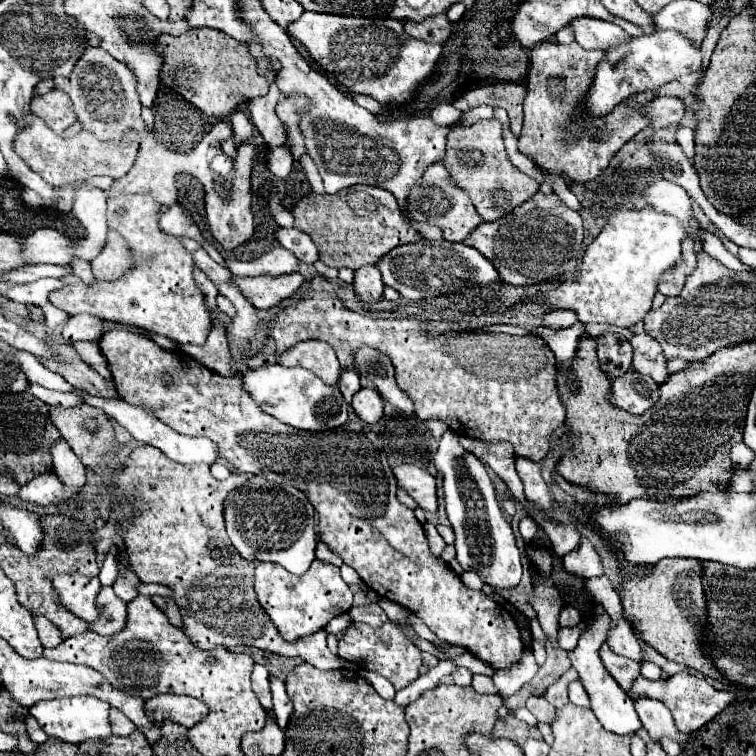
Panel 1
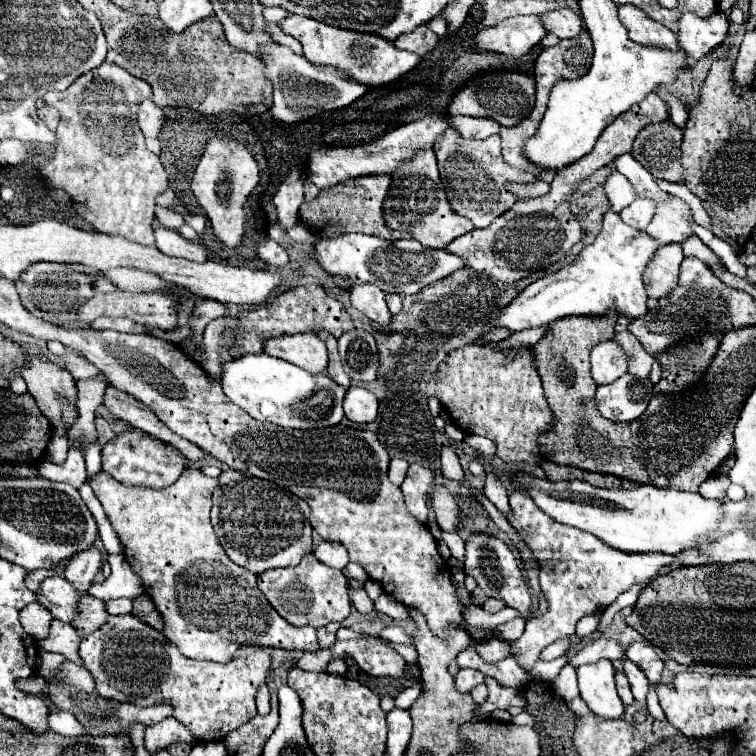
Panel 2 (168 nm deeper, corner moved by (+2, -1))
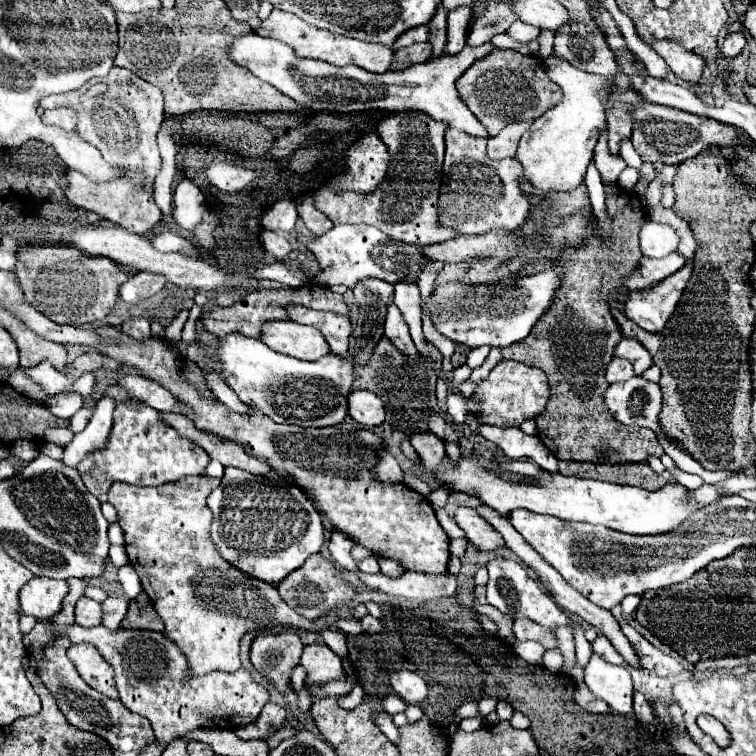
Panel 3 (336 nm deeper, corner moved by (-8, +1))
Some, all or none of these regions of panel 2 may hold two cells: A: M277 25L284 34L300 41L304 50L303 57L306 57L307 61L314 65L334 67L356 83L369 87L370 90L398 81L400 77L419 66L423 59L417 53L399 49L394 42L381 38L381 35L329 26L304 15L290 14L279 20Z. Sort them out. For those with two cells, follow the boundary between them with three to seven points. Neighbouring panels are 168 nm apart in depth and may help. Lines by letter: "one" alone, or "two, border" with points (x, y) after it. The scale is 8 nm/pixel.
A: one

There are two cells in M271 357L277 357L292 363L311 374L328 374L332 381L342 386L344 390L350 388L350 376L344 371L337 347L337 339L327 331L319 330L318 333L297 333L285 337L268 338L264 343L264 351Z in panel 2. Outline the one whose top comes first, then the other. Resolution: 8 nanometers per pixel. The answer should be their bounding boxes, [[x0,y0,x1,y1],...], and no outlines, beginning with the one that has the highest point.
[[317,330,350,390],[263,333,329,375]]

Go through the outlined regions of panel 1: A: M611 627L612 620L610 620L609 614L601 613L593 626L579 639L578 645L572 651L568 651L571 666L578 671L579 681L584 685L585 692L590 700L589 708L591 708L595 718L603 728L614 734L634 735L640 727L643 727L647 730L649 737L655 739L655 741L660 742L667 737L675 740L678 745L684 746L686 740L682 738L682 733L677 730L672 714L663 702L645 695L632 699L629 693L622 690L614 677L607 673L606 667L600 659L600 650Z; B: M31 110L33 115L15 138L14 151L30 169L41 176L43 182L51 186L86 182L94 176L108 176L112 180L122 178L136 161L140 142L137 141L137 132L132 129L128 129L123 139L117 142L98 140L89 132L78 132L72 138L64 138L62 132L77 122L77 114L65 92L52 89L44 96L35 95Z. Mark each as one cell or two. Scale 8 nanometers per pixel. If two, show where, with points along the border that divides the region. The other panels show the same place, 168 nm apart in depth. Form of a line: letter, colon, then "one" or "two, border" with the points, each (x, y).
A: two, border (633, 699), (633, 707), (642, 726)
B: two, border (33, 115), (35, 114), (39, 117), (55, 132), (61, 133)

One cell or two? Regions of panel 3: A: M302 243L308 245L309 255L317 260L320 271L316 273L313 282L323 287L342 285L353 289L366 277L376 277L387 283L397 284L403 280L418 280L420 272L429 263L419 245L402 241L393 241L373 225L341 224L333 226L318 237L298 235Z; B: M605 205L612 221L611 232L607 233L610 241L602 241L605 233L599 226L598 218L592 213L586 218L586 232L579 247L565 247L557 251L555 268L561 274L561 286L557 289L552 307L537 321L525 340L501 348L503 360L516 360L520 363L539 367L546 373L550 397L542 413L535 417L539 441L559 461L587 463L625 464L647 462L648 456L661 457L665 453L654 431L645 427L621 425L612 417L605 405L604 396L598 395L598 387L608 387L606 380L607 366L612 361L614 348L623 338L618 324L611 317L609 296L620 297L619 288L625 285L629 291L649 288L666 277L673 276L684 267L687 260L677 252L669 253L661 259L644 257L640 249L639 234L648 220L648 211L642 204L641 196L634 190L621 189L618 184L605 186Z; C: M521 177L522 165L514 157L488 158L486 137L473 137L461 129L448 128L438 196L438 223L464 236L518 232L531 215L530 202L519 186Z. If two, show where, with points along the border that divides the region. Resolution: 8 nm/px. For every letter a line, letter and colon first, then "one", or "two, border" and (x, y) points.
A: one
B: two, border (642, 255), (638, 259), (637, 265), (622, 280), (623, 284)
C: one

